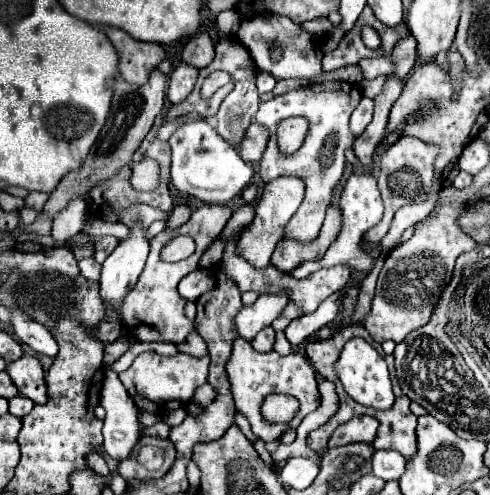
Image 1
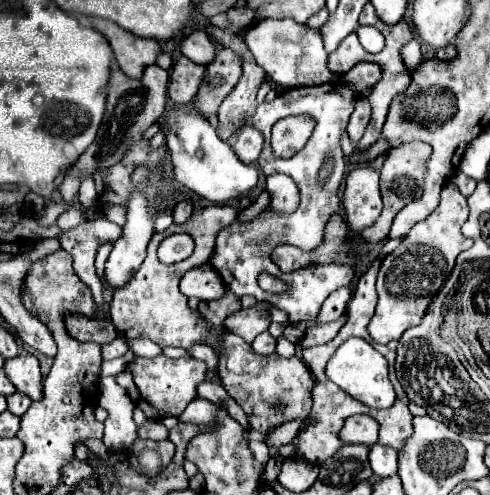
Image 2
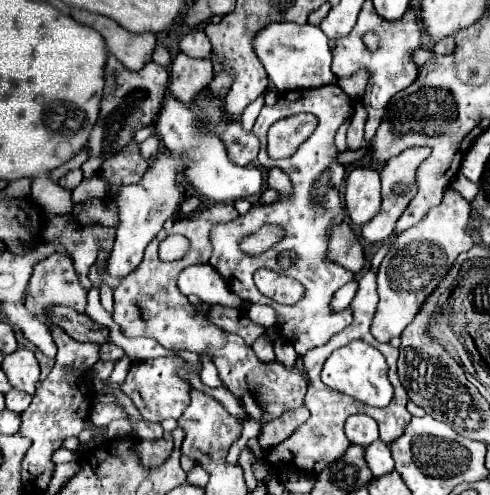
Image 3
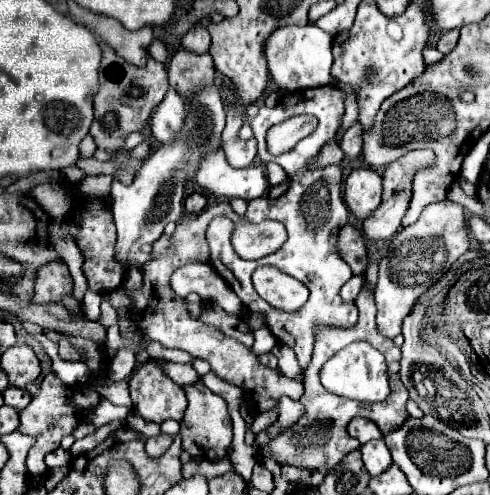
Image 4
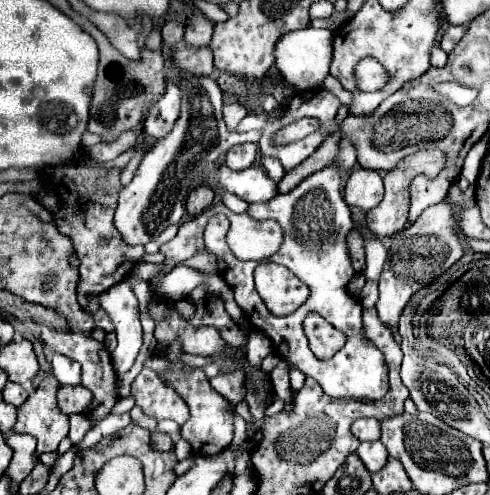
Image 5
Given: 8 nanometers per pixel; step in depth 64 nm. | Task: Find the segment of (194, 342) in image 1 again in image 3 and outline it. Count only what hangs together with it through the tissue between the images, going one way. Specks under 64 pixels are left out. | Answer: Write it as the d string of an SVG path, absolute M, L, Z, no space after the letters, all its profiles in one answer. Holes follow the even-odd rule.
M200 356L200 358L202 358L202 362L204 362L204 366L202 366L202 372L200 372L200 378L202 378L202 382L204 382L206 386L210 386L210 388L220 388L220 386L224 386L224 382L220 380L220 376L218 376L218 370L214 368L212 360L210 360L208 356Z

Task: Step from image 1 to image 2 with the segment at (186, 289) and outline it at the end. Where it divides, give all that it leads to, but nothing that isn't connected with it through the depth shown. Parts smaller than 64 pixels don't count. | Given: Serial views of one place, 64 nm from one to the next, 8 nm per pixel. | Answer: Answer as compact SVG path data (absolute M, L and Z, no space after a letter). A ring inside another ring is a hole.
M202 264L188 270L180 280L179 289L188 298L196 296L200 300L220 300L220 296L224 296L226 292L220 274L210 264Z

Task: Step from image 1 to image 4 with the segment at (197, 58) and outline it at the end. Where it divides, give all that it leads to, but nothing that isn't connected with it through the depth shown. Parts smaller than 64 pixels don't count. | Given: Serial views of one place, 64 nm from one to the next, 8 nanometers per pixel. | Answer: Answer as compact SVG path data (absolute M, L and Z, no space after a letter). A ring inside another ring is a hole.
M196 22L196 26L192 26L184 38L182 38L182 46L190 52L208 52L208 28L204 26L204 22Z

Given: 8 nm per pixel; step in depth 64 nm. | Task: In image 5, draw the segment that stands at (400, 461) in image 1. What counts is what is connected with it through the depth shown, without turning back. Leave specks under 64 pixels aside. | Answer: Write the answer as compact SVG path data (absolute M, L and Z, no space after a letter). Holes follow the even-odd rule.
M380 440L378 442L362 442L358 446L356 454L360 456L360 460L364 462L364 466L370 472L378 472L386 464L386 458L388 458L388 452Z

